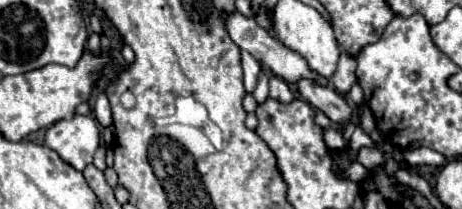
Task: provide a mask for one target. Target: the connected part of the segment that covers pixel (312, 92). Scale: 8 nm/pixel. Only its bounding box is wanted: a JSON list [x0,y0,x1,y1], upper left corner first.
[295,79,353,123]

